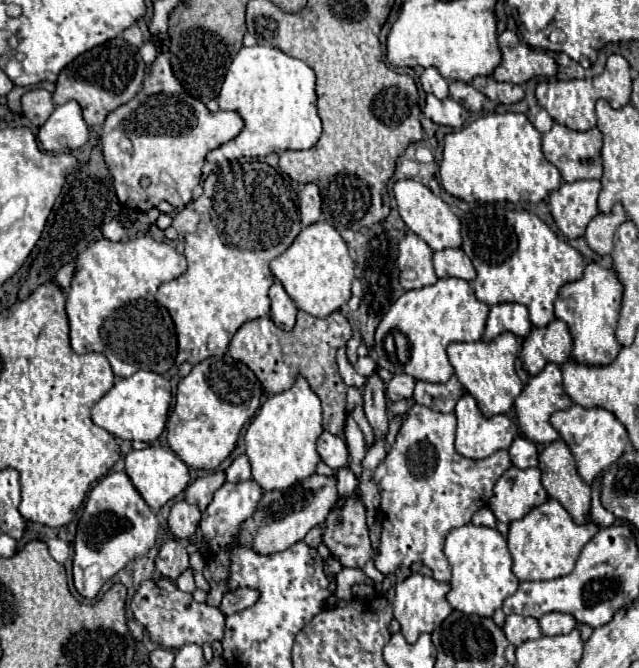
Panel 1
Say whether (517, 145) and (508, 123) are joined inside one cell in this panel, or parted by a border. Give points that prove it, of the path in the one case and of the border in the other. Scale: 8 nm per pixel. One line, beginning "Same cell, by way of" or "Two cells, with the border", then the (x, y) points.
Same cell, by way of (515, 144)

